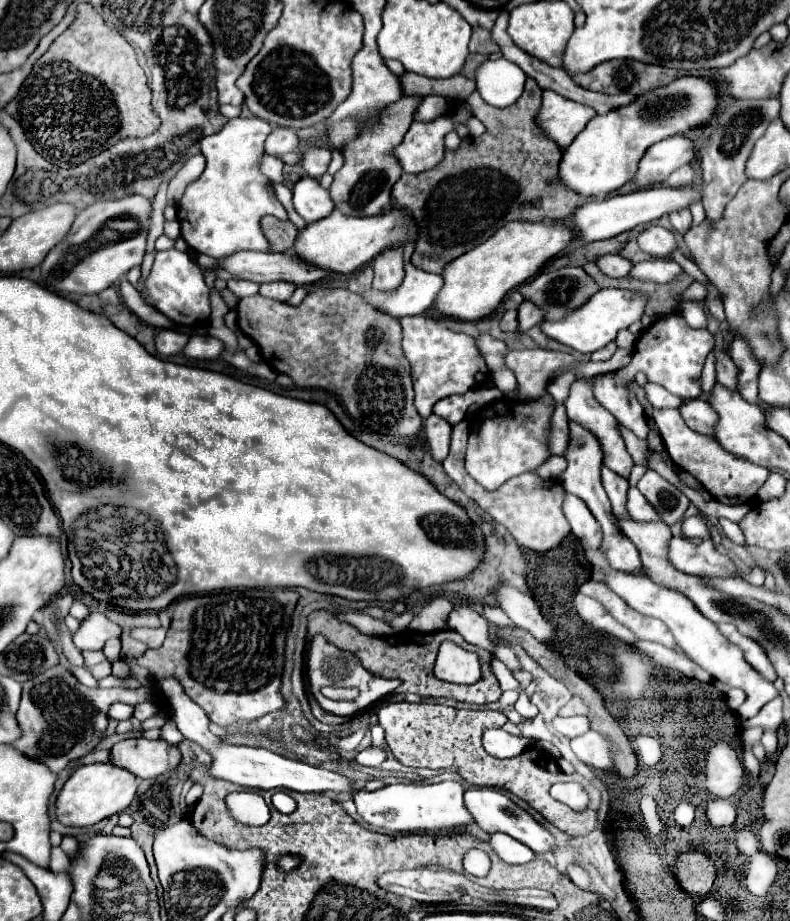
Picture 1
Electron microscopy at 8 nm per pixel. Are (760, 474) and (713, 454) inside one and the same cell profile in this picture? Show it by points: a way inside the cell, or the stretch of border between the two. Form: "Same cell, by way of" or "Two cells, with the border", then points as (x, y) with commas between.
Same cell, by way of (759, 474)

